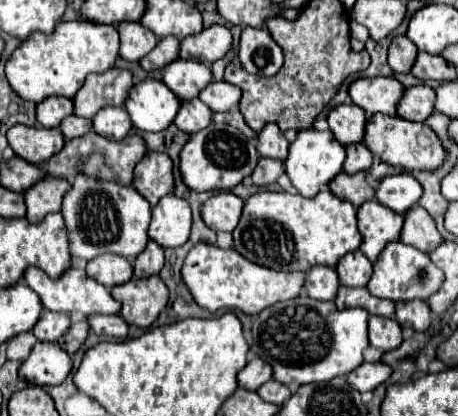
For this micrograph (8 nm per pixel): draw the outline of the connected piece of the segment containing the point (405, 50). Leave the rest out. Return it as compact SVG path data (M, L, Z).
M397 36L389 46L389 66L393 68L393 72L409 74L413 62L417 60L417 52L417 46L407 36Z

